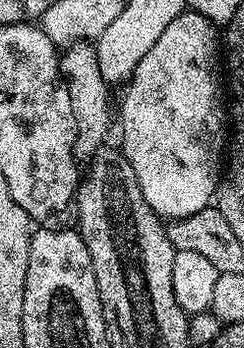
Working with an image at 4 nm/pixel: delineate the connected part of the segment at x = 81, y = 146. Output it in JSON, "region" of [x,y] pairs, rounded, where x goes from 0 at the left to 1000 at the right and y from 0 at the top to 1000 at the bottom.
{"region":[[[324,121],[299,132],[275,135],[246,161],[246,193],[254,198],[254,216],[270,236],[270,256],[279,259],[279,282],[295,282],[295,339],[311,339],[311,385],[316,397],[303,402],[303,454],[324,466],[361,466],[389,448],[398,437],[422,422],[418,408],[430,402],[434,388],[451,379],[451,253],[443,244],[443,221],[426,213],[410,213],[410,178],[402,175],[402,144],[381,124]]]}

